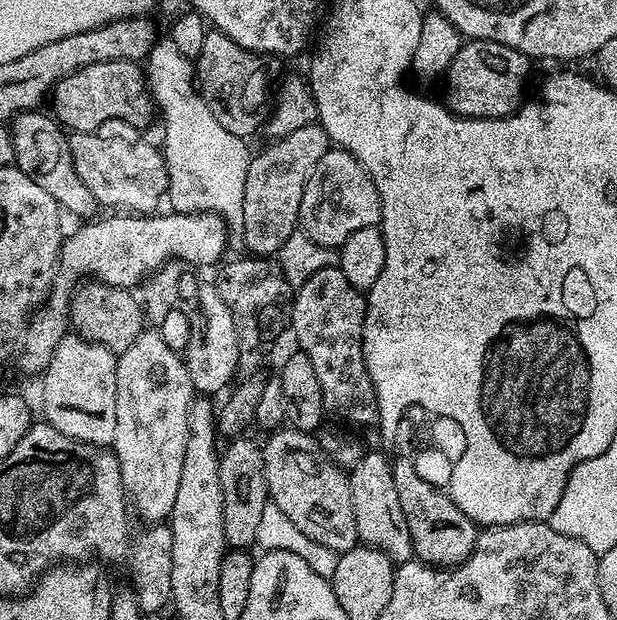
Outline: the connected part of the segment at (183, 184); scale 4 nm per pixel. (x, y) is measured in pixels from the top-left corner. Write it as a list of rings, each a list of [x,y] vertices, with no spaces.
[[[170,39],[157,40],[146,58],[146,76],[155,108],[164,112],[164,145],[162,152],[168,168],[168,191],[166,201],[177,213],[216,213],[233,234],[243,234],[242,195],[246,191],[246,171],[250,152],[245,138],[234,135],[214,119],[214,111],[206,107],[200,98],[194,65],[189,57],[182,55]]]

